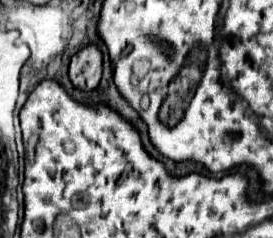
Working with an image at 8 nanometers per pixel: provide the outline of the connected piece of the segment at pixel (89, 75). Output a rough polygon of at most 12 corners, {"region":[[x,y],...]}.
{"region":[[99,46],[81,48],[69,64],[69,78],[93,90],[103,74]]}

